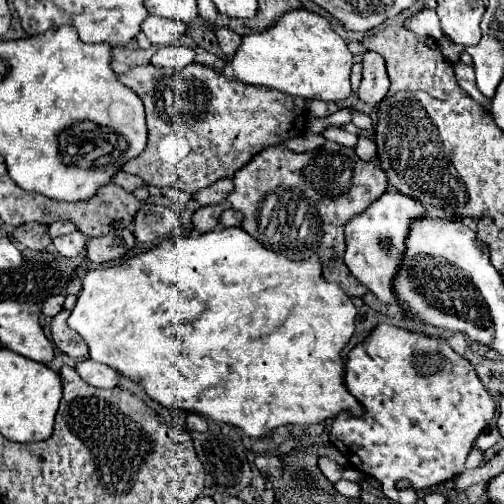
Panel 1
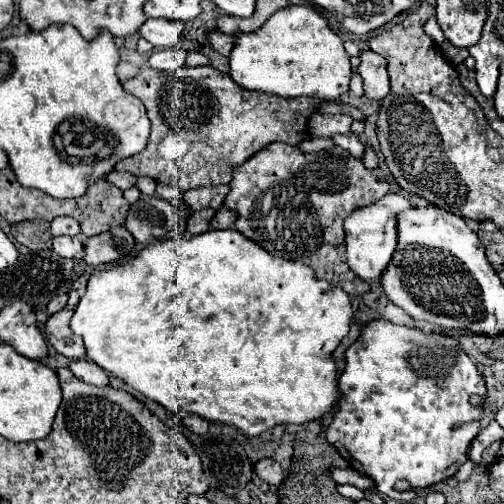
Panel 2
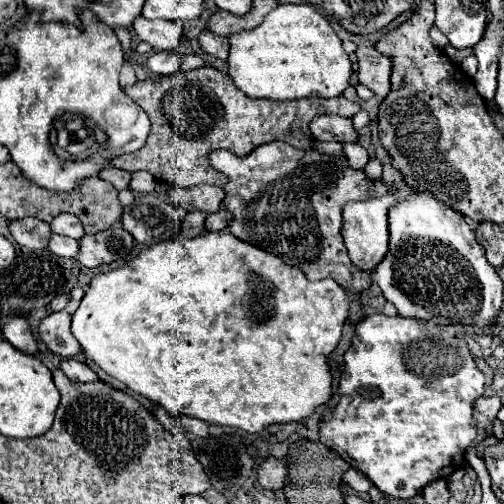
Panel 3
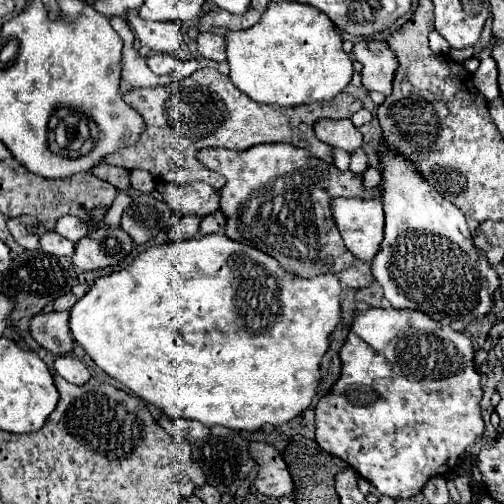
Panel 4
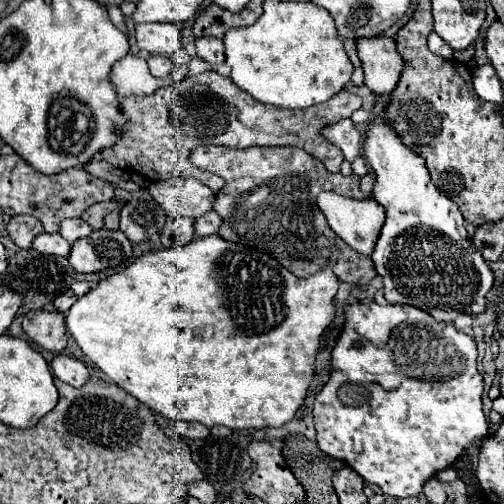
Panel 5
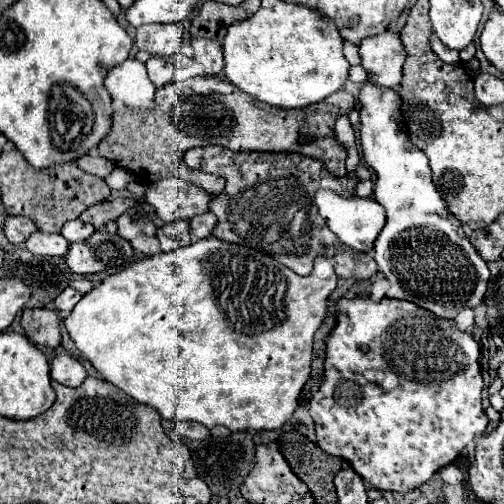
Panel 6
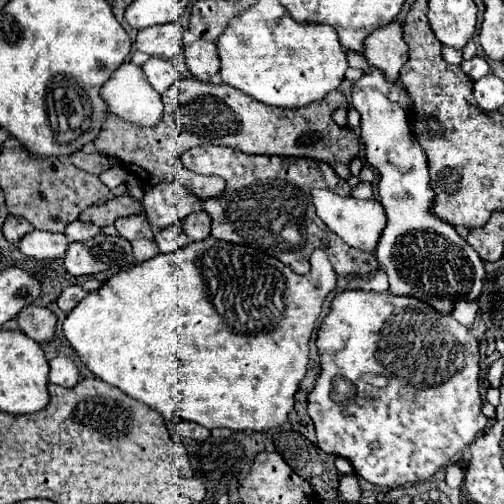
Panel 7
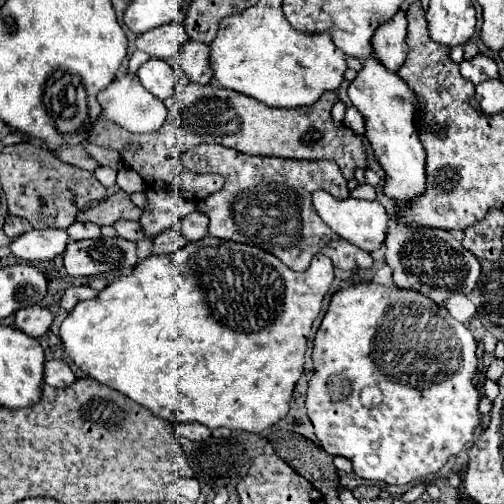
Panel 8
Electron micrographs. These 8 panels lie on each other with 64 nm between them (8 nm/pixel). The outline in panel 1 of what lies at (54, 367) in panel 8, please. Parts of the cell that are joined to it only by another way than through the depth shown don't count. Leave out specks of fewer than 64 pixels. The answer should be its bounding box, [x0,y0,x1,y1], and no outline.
[74,358,120,388]

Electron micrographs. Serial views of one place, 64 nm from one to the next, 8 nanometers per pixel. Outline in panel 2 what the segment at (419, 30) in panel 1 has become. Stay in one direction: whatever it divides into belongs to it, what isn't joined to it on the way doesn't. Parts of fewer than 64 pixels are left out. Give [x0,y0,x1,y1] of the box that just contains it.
[424,18,444,44]

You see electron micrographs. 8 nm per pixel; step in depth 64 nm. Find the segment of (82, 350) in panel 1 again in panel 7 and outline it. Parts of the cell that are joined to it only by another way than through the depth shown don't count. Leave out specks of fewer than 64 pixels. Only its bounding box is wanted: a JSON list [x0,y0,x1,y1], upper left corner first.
[18,306,56,342]

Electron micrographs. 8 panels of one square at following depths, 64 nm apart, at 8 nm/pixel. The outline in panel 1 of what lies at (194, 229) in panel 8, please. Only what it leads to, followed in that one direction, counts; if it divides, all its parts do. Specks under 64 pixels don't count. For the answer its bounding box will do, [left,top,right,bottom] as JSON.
[220,208,242,228]

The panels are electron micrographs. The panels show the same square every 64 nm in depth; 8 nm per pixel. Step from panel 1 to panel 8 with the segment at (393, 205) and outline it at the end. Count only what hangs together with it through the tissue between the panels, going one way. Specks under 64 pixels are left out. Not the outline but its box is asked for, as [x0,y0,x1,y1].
[312,192,388,252]

